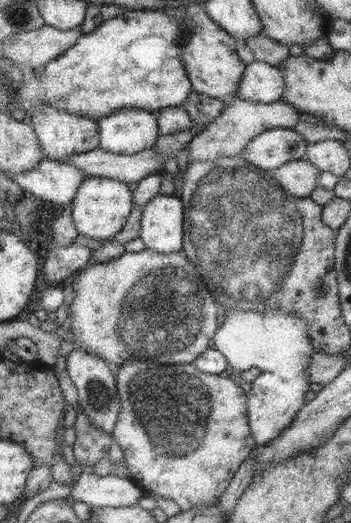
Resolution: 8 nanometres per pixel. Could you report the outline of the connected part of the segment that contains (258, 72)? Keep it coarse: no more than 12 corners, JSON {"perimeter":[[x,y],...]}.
{"perimeter":[[246,65],[237,97],[258,104],[282,99],[280,69]]}

